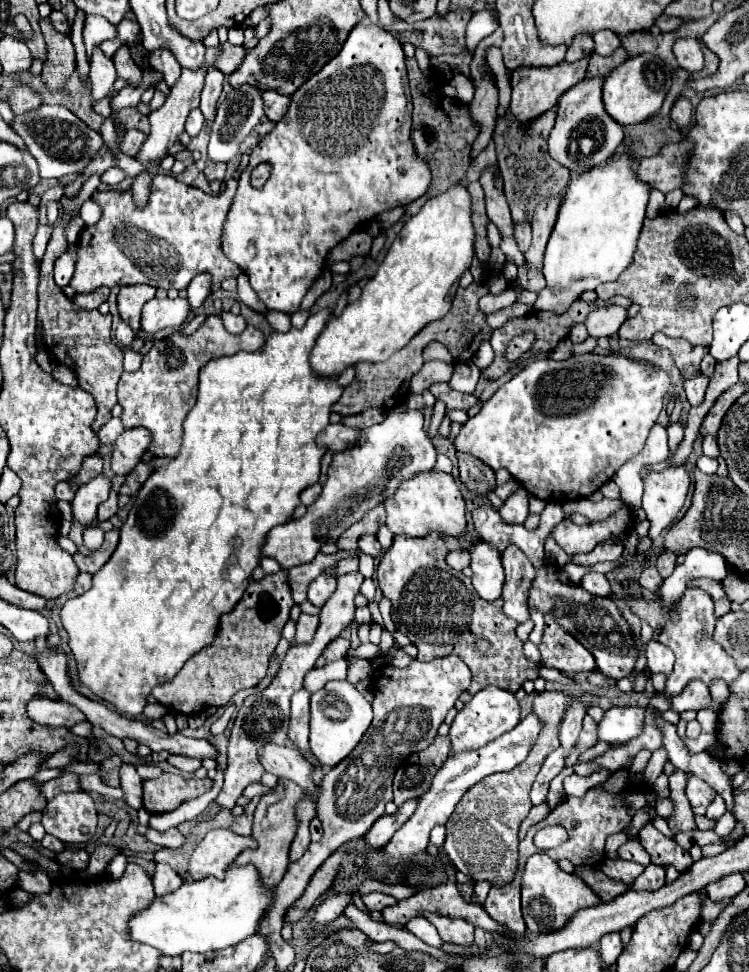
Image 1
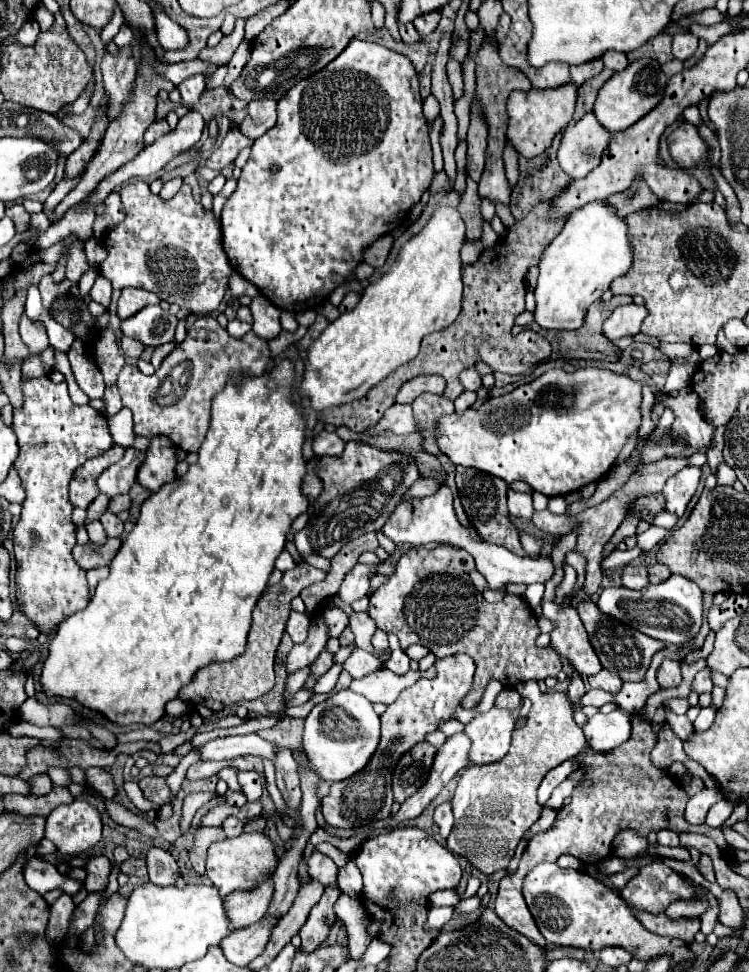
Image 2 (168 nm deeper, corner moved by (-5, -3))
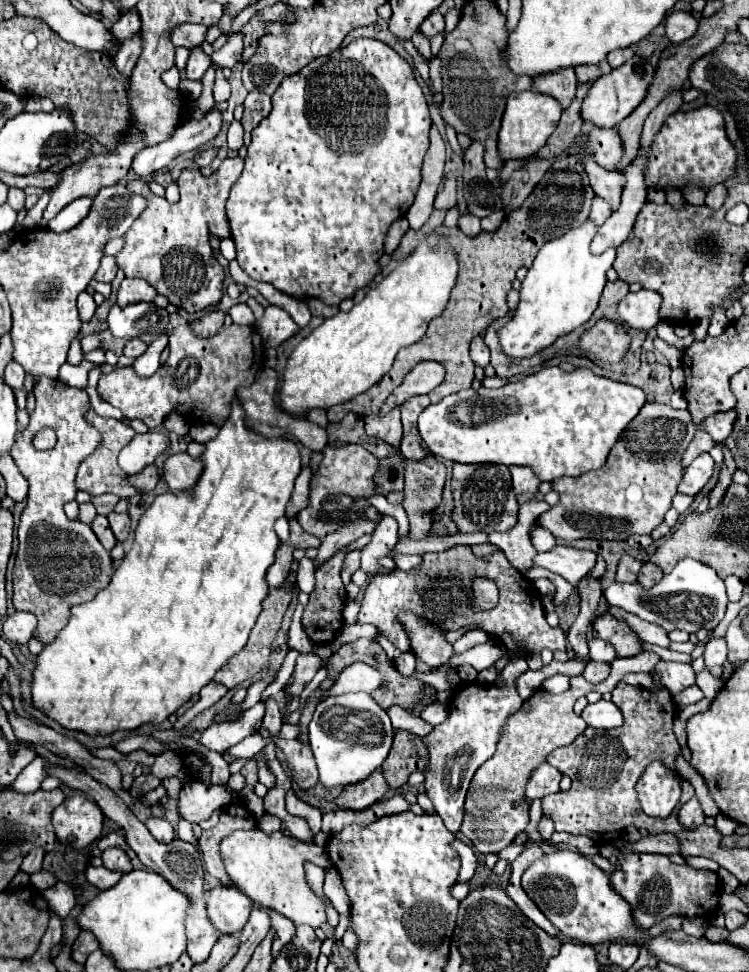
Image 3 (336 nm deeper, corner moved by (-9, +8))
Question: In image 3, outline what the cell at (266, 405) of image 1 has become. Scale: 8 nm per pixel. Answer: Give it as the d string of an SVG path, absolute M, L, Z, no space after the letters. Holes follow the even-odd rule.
M233 400L233 410L227 422L221 426L215 440L207 442L207 450L201 456L205 462L205 470L195 484L195 488L189 494L161 494L153 500L153 504L145 510L145 514L139 520L139 526L135 530L135 544L131 552L123 558L123 562L117 566L113 580L105 590L101 590L91 602L85 602L81 606L71 608L71 618L67 626L57 634L57 638L43 648L43 652L37 656L37 666L33 670L33 682L31 682L31 702L33 708L45 712L51 720L59 722L67 730L79 730L89 736L111 736L117 730L135 730L141 724L161 724L177 712L191 696L199 694L199 690L209 684L215 676L215 672L227 664L231 656L235 656L245 644L251 628L257 622L257 616L261 612L261 602L267 596L269 588L265 582L265 572L273 564L273 554L279 546L279 538L273 530L273 524L277 518L285 516L285 506L289 502L289 496L293 492L295 478L301 472L301 458L297 446L287 438L273 438L267 440L263 436L257 436L249 428L245 428L245 412L239 404L239 400Z

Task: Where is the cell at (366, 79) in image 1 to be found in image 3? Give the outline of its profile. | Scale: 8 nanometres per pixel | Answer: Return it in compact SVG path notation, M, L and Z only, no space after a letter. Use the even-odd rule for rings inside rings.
M357 38L349 46L335 50L331 56L317 58L309 66L305 66L295 76L285 78L275 94L271 96L273 108L265 120L251 132L253 140L247 146L245 168L239 180L233 184L227 200L227 220L231 226L231 238L237 246L237 262L239 266L259 282L269 282L277 290L293 296L297 300L319 298L327 306L337 306L345 298L353 298L357 290L365 288L379 272L379 258L383 256L383 240L389 226L407 214L409 206L415 200L419 182L421 182L421 164L425 152L429 148L429 128L431 116L427 108L425 94L413 76L413 68L387 44L371 38Z

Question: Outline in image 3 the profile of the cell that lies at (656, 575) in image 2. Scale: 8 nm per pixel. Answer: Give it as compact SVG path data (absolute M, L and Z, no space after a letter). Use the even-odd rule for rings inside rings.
M645 562L643 564L643 568L641 568L641 572L639 572L639 576L637 576L637 582L645 588L645 590L649 590L649 588L653 588L659 580L661 580L661 570L655 566L655 564L651 564L651 562Z

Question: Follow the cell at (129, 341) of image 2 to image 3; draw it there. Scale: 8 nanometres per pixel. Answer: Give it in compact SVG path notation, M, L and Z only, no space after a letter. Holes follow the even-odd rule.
M129 340L125 344L125 348L123 348L123 354L127 358L137 358L137 356L141 356L145 352L145 348L147 348L147 344L143 340Z

